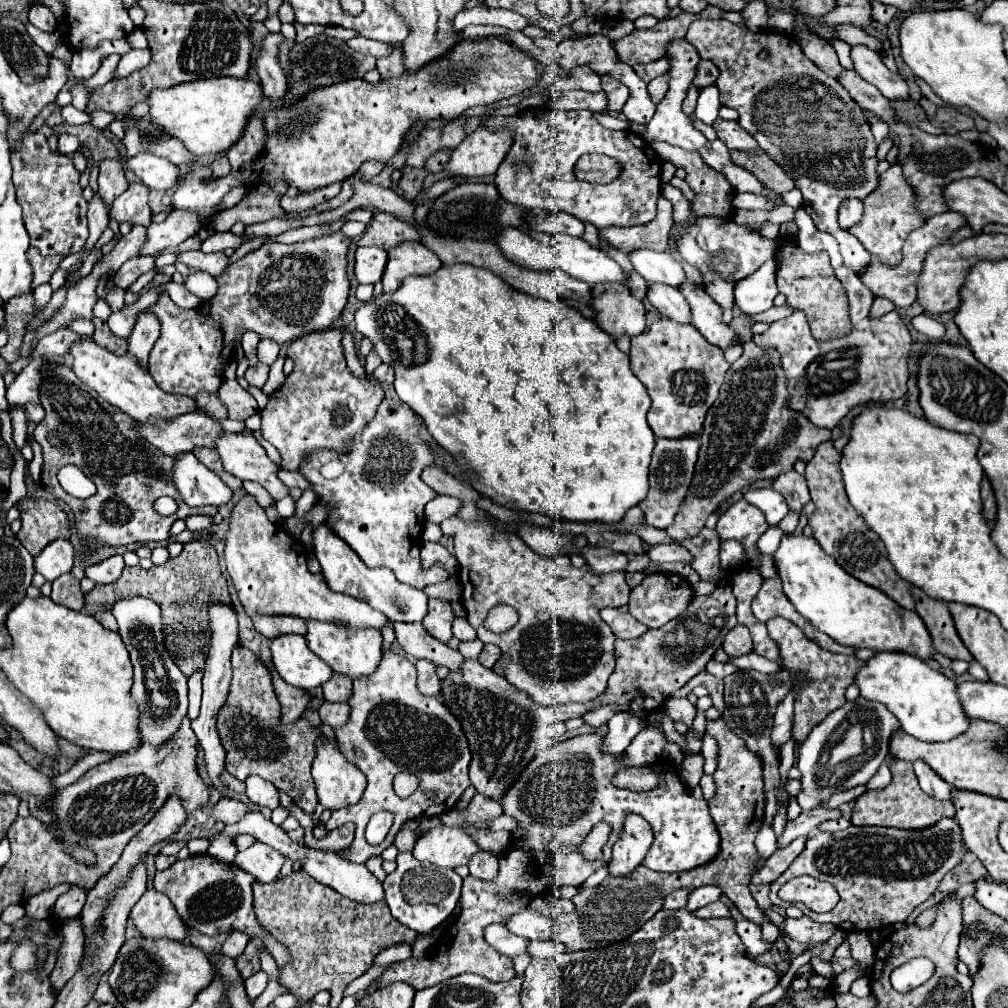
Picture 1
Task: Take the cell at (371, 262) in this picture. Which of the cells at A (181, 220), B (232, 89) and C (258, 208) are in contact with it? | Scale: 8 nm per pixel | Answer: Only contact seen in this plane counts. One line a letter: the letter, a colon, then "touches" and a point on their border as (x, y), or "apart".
A: apart
B: apart
C: apart

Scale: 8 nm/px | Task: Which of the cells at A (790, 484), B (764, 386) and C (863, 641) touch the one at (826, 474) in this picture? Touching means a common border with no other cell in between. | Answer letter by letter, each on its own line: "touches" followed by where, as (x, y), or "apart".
A: touches (807, 487)
B: touches (817, 448)
C: touches (860, 579)

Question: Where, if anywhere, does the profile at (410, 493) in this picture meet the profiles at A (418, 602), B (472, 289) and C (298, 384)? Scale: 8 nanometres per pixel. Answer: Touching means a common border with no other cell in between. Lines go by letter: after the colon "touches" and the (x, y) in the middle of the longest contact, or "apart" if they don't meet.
A: touches (368, 565)
B: touches (412, 409)
C: touches (350, 439)

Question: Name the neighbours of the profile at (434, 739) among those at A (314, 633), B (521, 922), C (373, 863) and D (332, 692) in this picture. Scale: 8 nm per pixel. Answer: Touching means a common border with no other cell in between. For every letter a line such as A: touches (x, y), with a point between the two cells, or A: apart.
A: touches (373, 672)
B: apart
C: touches (371, 856)
D: touches (351, 691)

